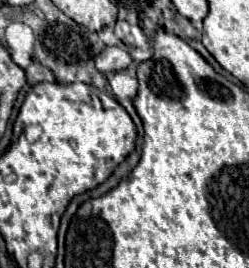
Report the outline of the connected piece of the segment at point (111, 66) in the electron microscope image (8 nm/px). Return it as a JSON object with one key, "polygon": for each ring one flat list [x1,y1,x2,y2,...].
{"polygon":[[105,47,95,59,95,65,101,73,115,73,127,69,131,63,133,63,131,55,119,47]]}

